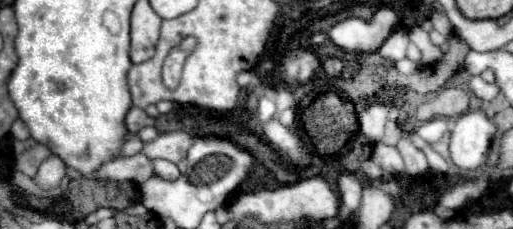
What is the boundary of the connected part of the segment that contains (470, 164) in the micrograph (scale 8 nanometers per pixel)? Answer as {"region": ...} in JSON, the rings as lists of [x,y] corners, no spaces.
{"region":[[[483,110],[467,112],[457,118],[451,132],[451,160],[461,170],[477,170],[487,162],[487,152],[491,138],[495,134],[495,124]]]}

